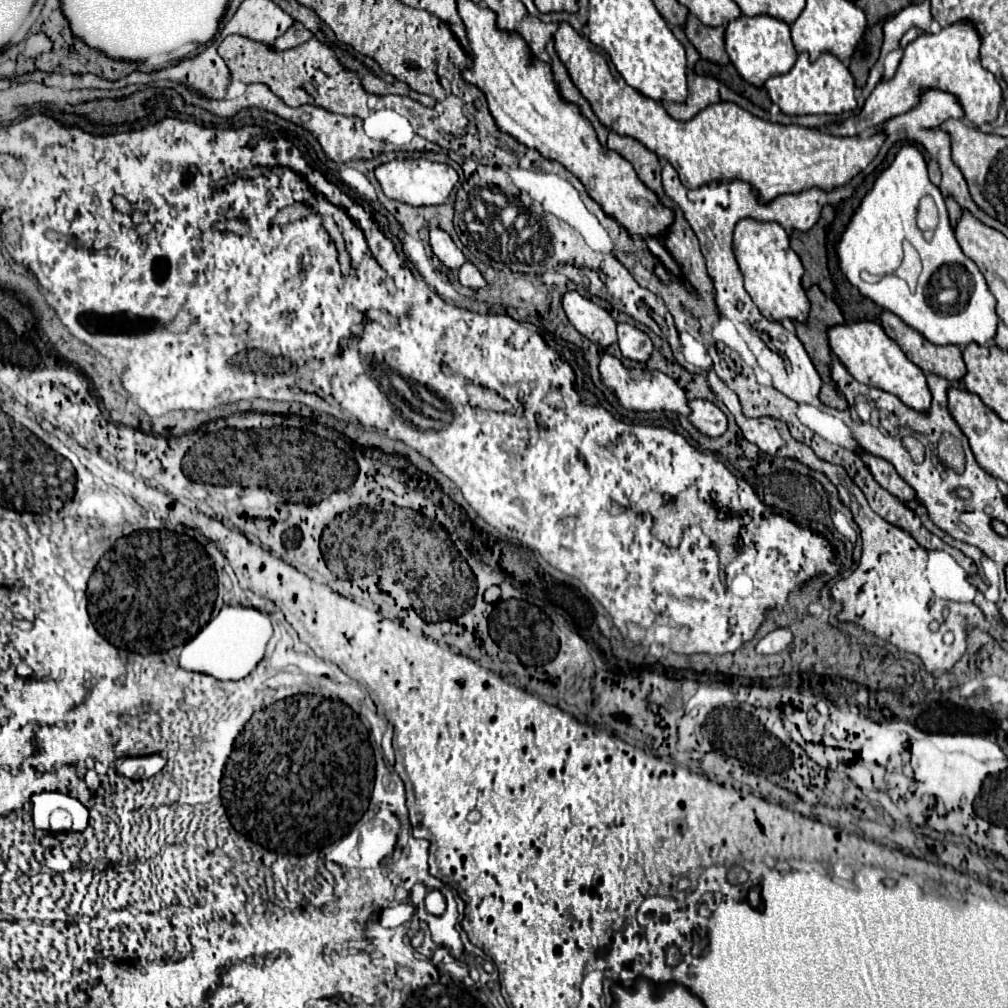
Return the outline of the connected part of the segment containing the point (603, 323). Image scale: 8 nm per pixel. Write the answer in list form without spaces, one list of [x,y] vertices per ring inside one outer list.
[[[576,290],[564,294],[564,312],[570,324],[594,344],[606,348],[616,342],[616,322],[612,316],[598,304],[580,296]]]

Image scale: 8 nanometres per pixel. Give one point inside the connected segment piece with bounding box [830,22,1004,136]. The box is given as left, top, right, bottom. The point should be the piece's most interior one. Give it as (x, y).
(949, 61)

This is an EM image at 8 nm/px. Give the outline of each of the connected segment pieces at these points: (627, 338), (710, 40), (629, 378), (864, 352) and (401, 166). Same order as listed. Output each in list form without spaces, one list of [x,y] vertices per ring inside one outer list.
[[[618,324],[618,346],[622,356],[634,362],[648,362],[654,350],[648,334],[630,324]]]
[[[688,16],[688,22],[684,26],[684,32],[690,40],[690,44],[698,50],[698,54],[704,60],[716,62],[716,64],[728,64],[728,54],[724,50],[724,26],[710,28],[704,26],[696,16]]]
[[[610,354],[600,356],[600,378],[602,382],[610,388],[610,392],[618,398],[620,408],[632,410],[632,412],[658,412],[658,410],[668,410],[668,412],[678,412],[688,416],[688,398],[684,390],[672,380],[670,376],[658,372],[658,370],[628,370],[622,366],[622,362]]]
[[[854,322],[854,324],[844,324],[844,326],[832,326],[828,330],[828,340],[832,352],[840,358],[840,362],[848,368],[848,372],[862,384],[886,390],[894,396],[898,396],[906,406],[918,410],[918,412],[928,412],[932,394],[926,384],[924,372],[912,364],[902,348],[886,336],[882,326],[876,322]]]
[[[392,160],[386,164],[380,164],[374,170],[376,180],[380,182],[382,192],[398,202],[410,204],[410,206],[436,206],[444,204],[446,198],[450,196],[454,184],[458,182],[458,174],[452,166],[440,164],[440,162],[430,162],[430,160]]]

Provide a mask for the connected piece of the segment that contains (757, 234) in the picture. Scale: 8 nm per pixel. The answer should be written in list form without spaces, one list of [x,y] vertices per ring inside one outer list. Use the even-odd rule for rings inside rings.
[[[740,220],[734,230],[734,254],[744,274],[744,288],[752,296],[760,314],[772,322],[796,320],[808,322],[810,302],[802,288],[804,268],[798,254],[790,248],[790,238],[786,230],[776,222],[756,222]]]

